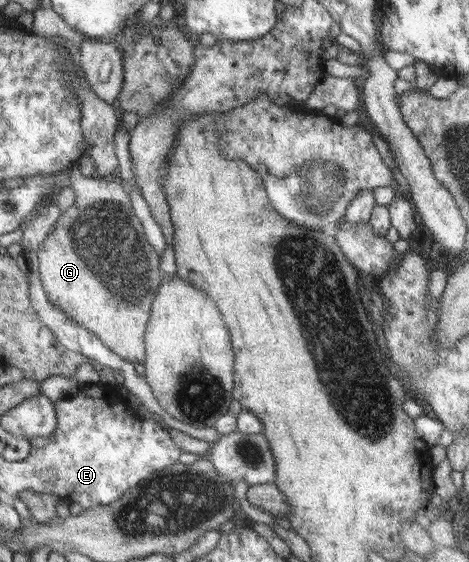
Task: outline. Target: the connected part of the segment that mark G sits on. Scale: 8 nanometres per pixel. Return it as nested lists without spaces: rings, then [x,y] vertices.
[[[80,167],[70,168],[68,186],[75,192],[74,204],[62,213],[48,238],[38,251],[39,275],[49,301],[67,316],[77,320],[86,330],[97,336],[120,359],[136,365],[144,364],[146,332],[155,297],[165,278],[160,266],[164,252],[152,244],[140,212],[136,212],[136,196],[125,182],[113,178],[85,177]]]

